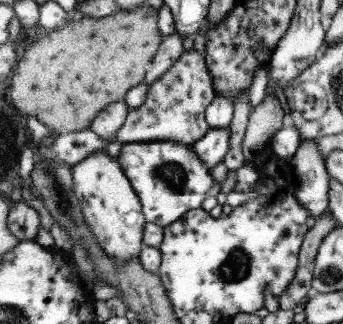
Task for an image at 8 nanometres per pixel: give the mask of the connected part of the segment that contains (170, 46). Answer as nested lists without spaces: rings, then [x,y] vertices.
[[[177,33],[164,36],[161,50],[157,51],[157,58],[151,62],[148,68],[149,74],[145,80],[147,84],[151,85],[156,80],[161,79],[165,73],[173,68],[173,65],[177,64],[185,52],[183,39],[183,36],[179,36]]]

